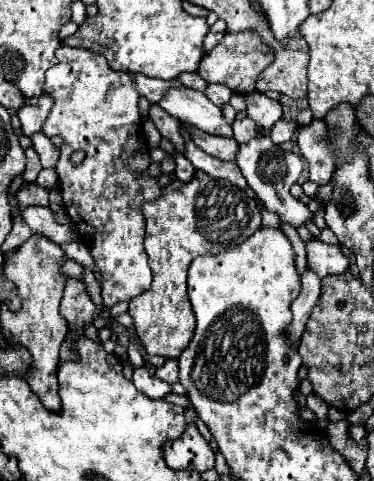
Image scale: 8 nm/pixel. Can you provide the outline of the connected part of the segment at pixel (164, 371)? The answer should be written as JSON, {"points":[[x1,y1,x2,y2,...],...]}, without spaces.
{"points":[[168,359,162,367,158,367,156,377,166,381,166,383,176,383,178,381,178,363,176,363,176,359]]}

